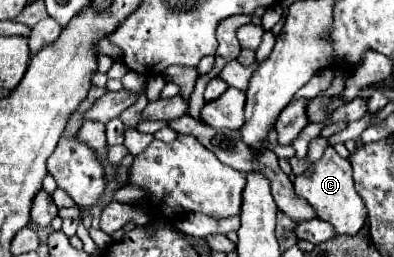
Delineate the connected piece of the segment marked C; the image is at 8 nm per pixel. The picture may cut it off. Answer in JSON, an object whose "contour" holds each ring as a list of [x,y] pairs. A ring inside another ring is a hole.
{"contour":[[[327,148],[325,154],[313,164],[311,172],[301,174],[293,182],[295,192],[305,198],[317,212],[317,218],[331,222],[337,234],[357,234],[367,220],[367,208],[353,186],[353,170],[349,160],[341,158],[333,148]]]}

